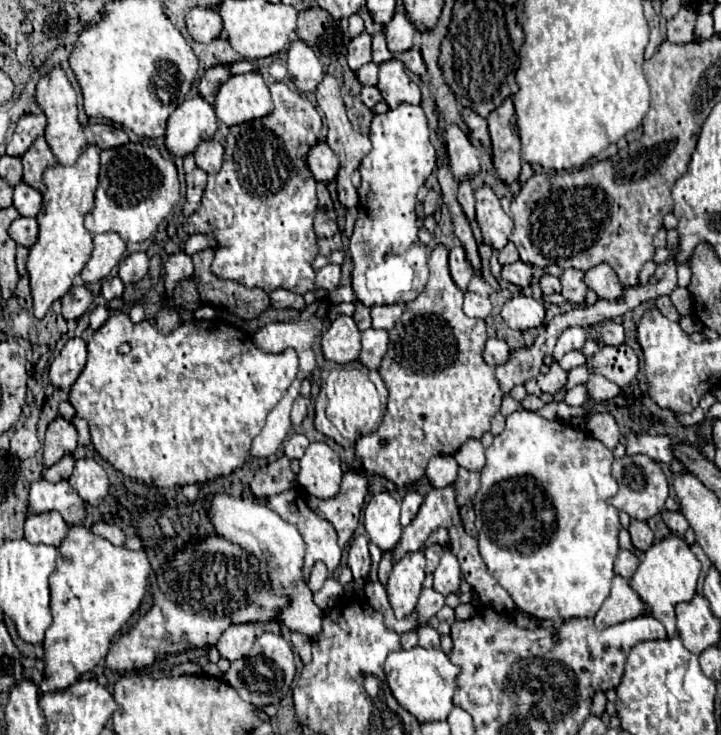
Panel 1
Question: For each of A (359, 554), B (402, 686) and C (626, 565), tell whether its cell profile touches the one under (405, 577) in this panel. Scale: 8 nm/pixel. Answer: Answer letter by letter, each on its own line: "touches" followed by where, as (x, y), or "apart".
A: apart
B: apart
C: apart

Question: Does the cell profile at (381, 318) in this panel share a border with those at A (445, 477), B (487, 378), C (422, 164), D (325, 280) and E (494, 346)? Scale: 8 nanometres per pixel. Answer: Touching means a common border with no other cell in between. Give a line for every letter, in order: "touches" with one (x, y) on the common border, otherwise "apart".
A: apart
B: touches (399, 317)
C: touches (387, 303)
D: apart
E: apart

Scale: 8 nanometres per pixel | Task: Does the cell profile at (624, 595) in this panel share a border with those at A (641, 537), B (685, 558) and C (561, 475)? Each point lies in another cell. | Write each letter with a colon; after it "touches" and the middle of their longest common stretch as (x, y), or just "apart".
A: apart
B: touches (640, 596)
C: touches (606, 596)

